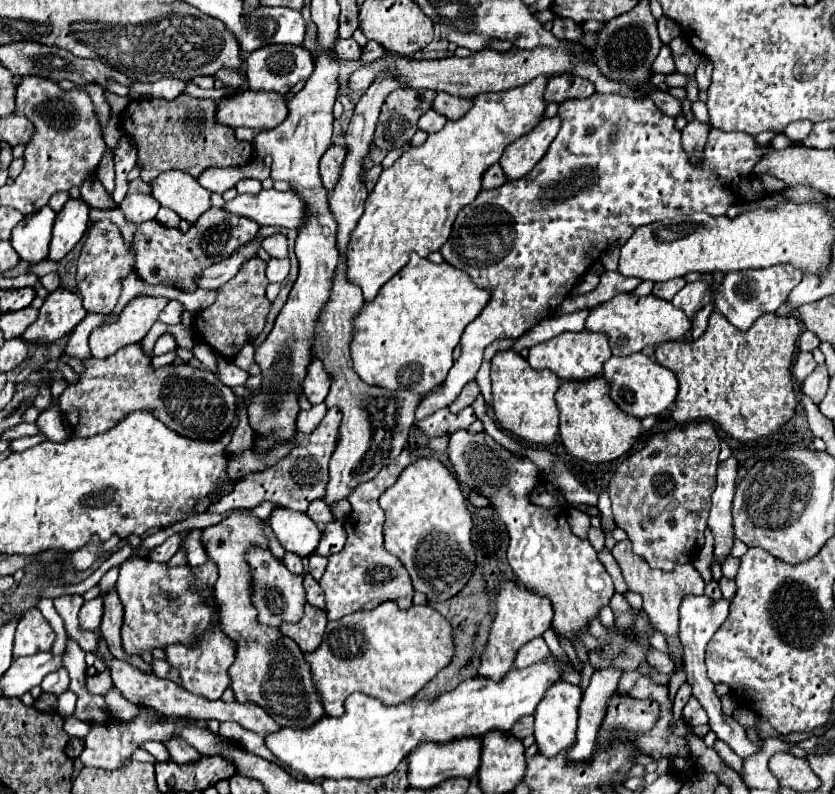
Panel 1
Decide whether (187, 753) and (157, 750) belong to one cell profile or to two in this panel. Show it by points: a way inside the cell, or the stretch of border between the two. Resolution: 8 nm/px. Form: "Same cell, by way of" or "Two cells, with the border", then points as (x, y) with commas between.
Two cells, with the border (163, 743), (163, 745), (165, 745), (165, 747), (167, 748), (169, 755), (171, 756), (171, 760)

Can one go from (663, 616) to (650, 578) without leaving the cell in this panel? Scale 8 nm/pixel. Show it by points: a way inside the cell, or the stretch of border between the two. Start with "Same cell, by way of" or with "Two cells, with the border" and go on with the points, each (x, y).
Same cell, by way of (655, 597)

